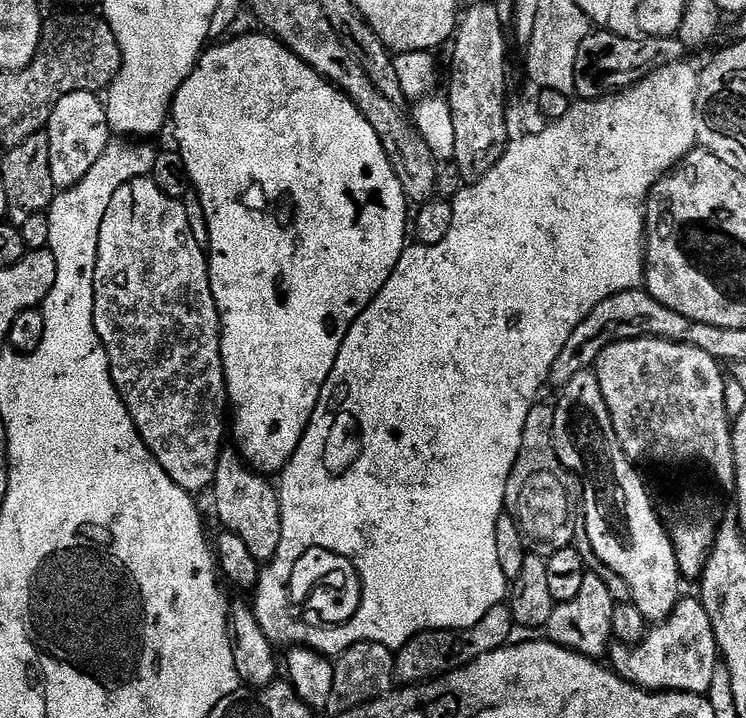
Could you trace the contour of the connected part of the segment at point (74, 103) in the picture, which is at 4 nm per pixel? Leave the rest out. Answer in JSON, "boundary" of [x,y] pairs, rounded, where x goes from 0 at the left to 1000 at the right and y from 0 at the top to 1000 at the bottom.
{"boundary":[[[126,128],[88,131],[88,136],[83,136],[78,148],[72,148],[62,182],[66,189],[71,256],[76,265],[97,262],[110,253],[115,242],[121,242],[121,231],[126,231],[126,226],[131,226],[131,220],[137,220],[137,214],[145,208],[147,180],[141,141]]]}

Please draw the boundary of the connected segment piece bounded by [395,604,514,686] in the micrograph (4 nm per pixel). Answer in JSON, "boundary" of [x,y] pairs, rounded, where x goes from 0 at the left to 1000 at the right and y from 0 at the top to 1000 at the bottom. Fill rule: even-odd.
{"boundary":[[[669,841],[657,848],[651,861],[646,861],[646,866],[641,866],[634,875],[560,883],[529,909],[529,946],[542,955],[578,950],[591,939],[622,930],[646,911],[657,911],[662,905],[677,901],[688,890],[686,877],[689,879],[689,868],[685,845]]]}

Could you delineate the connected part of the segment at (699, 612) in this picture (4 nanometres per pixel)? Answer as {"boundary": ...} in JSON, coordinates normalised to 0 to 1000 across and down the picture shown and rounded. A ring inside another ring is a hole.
{"boundary":[[[933,833],[913,834],[895,862],[883,865],[853,901],[826,894],[818,904],[818,925],[824,936],[835,947],[870,964],[948,965],[948,958],[960,947],[960,919],[962,925],[954,868],[944,843]]]}

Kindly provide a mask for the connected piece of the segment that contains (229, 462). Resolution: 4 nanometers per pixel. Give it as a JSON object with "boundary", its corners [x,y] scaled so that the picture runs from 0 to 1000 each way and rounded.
{"boundary":[[[296,628],[290,673],[282,689],[290,695],[290,719],[300,728],[304,740],[312,741],[324,755],[330,755],[335,772],[350,783],[363,783],[370,774],[373,755],[378,755],[378,727],[375,726],[375,688],[358,662],[334,652],[315,628]]]}

